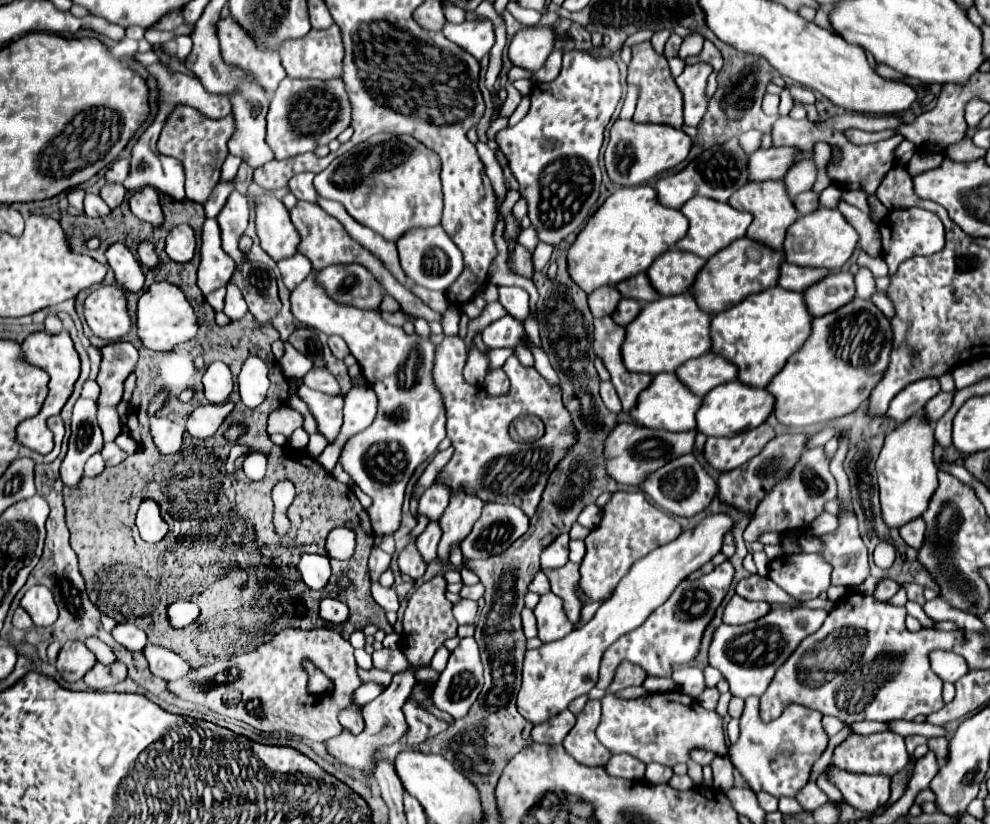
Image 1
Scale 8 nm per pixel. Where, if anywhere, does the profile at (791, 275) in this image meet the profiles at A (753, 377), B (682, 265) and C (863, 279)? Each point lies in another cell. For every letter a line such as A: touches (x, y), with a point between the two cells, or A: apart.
A: touches (788, 290)
B: apart
C: apart

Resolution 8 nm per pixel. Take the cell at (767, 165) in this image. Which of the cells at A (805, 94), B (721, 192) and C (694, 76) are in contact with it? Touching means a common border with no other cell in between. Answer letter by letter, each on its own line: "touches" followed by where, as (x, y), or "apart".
A: apart
B: touches (747, 169)
C: apart

